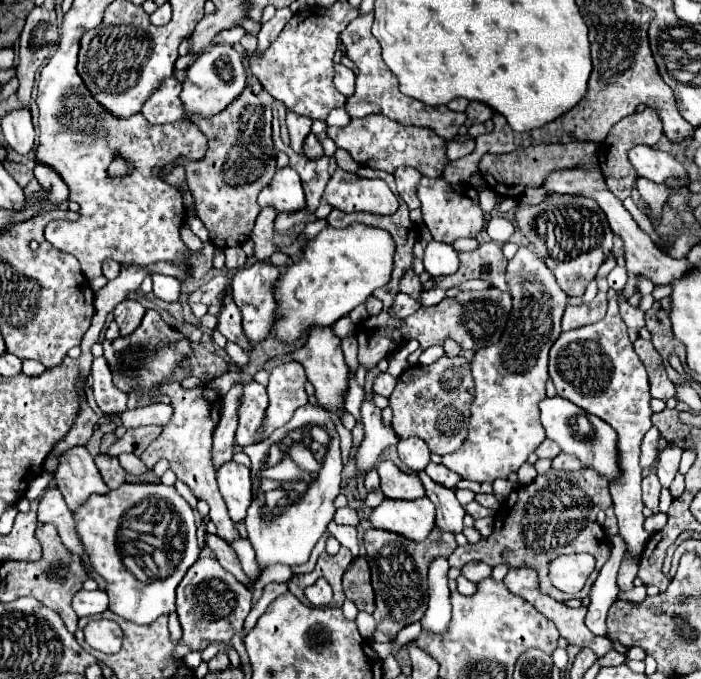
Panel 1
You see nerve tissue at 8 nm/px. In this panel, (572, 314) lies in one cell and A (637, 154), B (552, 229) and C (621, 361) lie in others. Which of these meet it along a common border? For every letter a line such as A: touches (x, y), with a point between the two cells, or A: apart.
A: apart
B: touches (599, 267)
C: touches (593, 322)

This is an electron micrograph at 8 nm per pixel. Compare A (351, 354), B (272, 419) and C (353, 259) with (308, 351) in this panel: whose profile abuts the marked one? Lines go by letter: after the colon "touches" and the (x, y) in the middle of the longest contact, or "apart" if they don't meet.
A: touches (344, 358)
B: touches (303, 367)
C: touches (318, 325)

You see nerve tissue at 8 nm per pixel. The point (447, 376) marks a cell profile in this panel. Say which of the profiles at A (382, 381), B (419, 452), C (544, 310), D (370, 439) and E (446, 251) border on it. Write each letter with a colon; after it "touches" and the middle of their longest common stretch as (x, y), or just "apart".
A: touches (393, 388)
B: touches (421, 439)
C: touches (469, 412)
D: touches (395, 431)
E: apart

